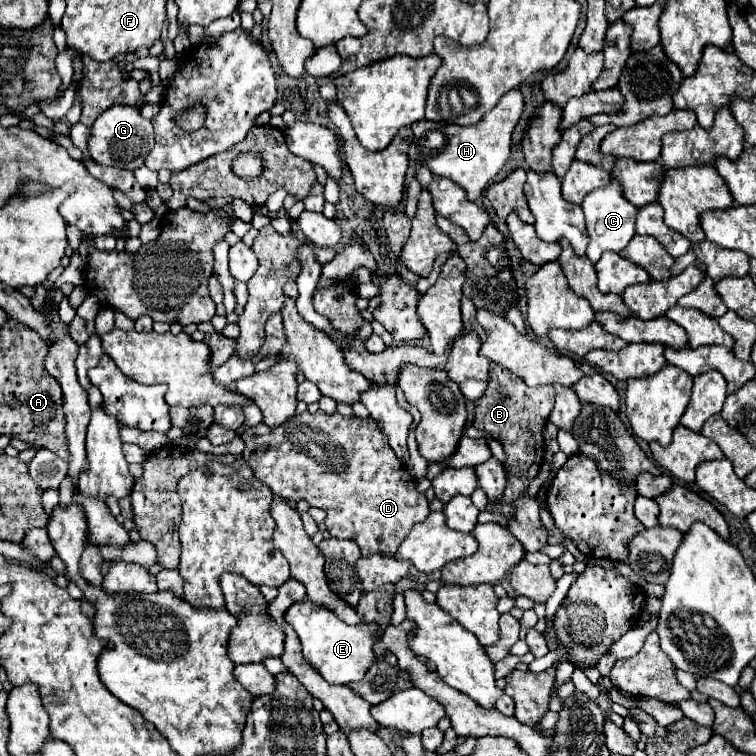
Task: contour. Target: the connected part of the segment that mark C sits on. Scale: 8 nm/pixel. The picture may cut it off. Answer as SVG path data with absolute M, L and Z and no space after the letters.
M611 181L603 189L595 189L589 193L583 201L583 213L585 213L585 223L589 231L589 247L587 247L587 257L597 263L603 251L623 251L627 243L635 235L635 217L637 217L637 207L631 205L625 195L623 195L623 185L619 181Z

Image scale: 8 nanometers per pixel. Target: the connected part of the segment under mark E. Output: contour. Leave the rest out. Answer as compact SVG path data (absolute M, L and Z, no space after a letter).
M303 599L285 613L285 621L295 629L303 645L303 659L331 685L347 685L361 681L367 669L377 661L373 645L379 641L379 625L359 623L347 625L331 609L315 605L309 599Z

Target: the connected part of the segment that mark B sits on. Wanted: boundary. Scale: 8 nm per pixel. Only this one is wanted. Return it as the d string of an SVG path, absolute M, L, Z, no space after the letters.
M491 365L491 379L489 385L473 405L475 405L475 419L473 427L497 439L507 455L505 473L507 485L499 501L491 501L491 505L511 505L513 513L507 517L509 531L523 543L527 551L539 551L547 543L547 531L539 519L539 503L535 497L527 495L531 481L541 471L541 463L545 457L545 441L543 441L543 427L547 417L553 409L555 391L551 385L529 387L523 379L515 377L509 369L501 365Z

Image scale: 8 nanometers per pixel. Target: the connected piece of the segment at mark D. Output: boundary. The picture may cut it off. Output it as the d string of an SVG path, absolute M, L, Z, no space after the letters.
M305 411L301 415L293 415L291 421L275 429L265 423L249 427L241 437L245 441L243 457L259 481L269 485L275 495L295 501L305 499L311 507L327 511L325 525L329 533L337 539L355 539L361 547L363 557L373 553L393 555L411 527L431 513L425 495L415 489L415 477L411 477L407 465L395 455L387 443L387 435L379 429L373 417L343 417L339 411L317 411L311 415Z

